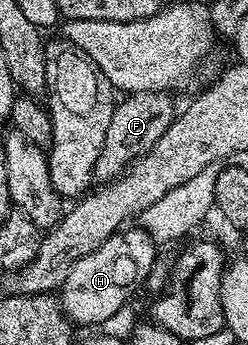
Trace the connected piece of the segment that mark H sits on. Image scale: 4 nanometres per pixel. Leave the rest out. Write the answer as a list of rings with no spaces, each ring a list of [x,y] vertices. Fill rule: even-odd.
[[[140,226],[128,228],[116,232],[111,238],[107,238],[107,242],[103,242],[103,246],[79,258],[79,262],[71,266],[71,274],[67,274],[67,278],[62,282],[59,289],[61,308],[74,325],[108,325],[119,308],[133,300],[131,298],[137,284],[144,285],[153,273],[153,266],[159,260],[158,241]]]

